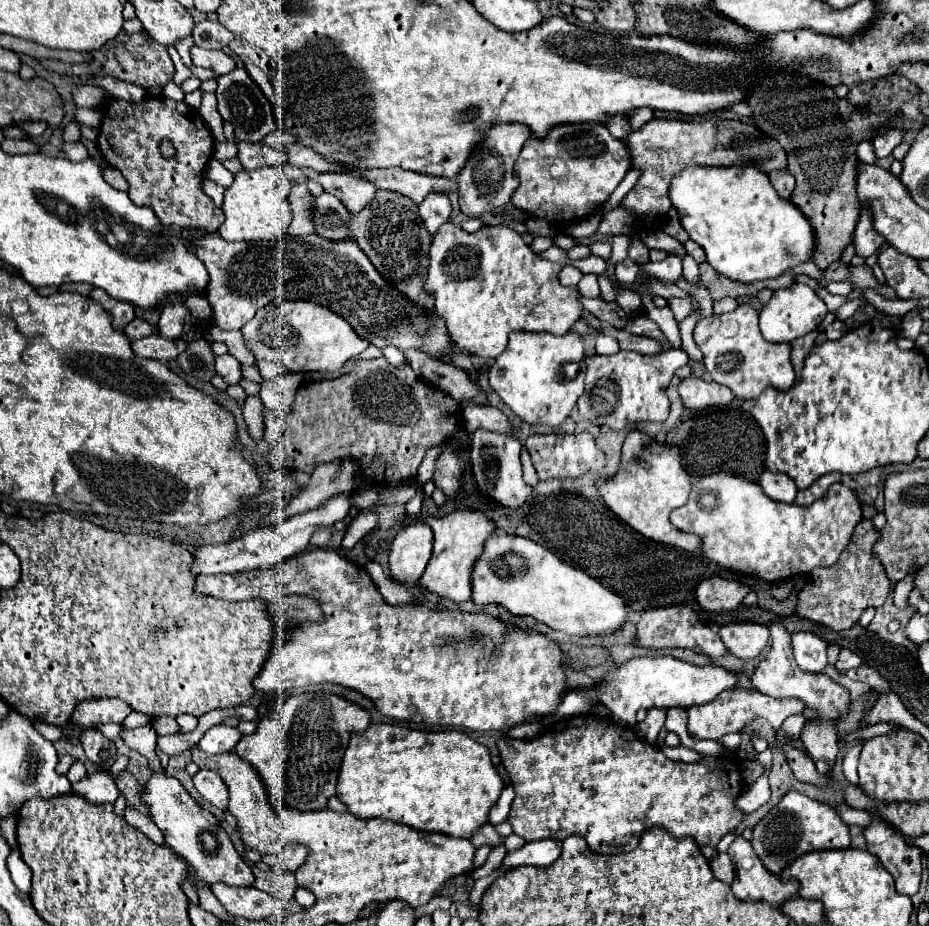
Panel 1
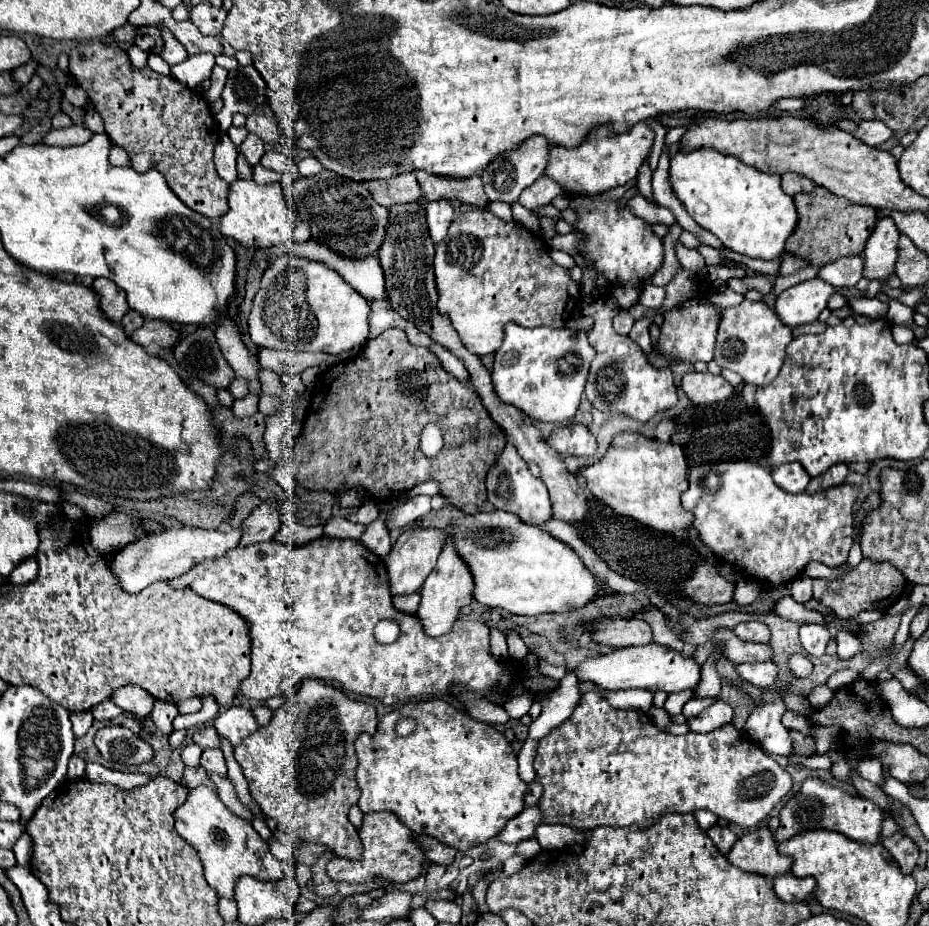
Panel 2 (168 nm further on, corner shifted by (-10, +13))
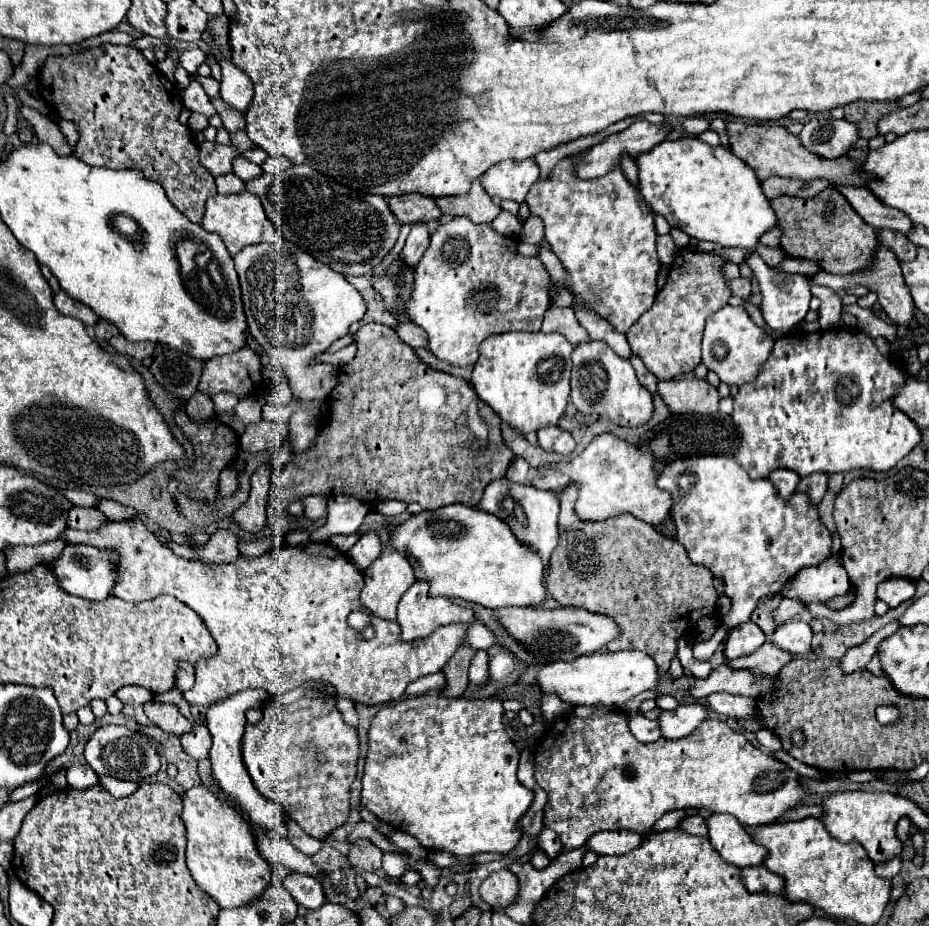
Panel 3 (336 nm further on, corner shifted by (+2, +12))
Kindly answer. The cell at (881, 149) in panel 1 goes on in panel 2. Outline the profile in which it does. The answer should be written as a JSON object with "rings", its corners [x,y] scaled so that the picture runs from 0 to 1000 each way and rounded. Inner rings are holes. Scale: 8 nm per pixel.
{"rings":[[[930,130],[926,132],[926,138],[919,143],[919,149],[928,151],[934,158],[945,158],[960,149],[960,140],[945,130]]]}

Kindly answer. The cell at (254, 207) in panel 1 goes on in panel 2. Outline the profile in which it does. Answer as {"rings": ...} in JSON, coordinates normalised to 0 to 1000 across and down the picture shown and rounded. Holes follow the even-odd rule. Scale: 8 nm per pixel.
{"rings":[[[254,194],[248,199],[245,210],[248,227],[237,235],[237,251],[243,257],[252,257],[263,266],[271,268],[291,268],[314,257],[314,248],[319,244],[319,229],[312,222],[312,216],[306,214],[306,205],[301,197],[278,199],[273,194]]]}

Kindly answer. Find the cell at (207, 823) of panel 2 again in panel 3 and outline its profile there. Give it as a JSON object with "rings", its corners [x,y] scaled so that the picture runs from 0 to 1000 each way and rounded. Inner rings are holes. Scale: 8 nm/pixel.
{"rings":[[[220,848],[207,850],[198,861],[196,887],[202,897],[200,932],[211,954],[239,979],[250,982],[269,975],[291,956],[293,936],[278,923],[269,893],[248,874],[226,859]]]}

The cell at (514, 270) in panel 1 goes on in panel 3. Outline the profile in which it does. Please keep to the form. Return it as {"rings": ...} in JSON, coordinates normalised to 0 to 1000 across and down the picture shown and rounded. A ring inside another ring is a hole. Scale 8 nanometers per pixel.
{"rings":[[[489,234],[487,239],[482,241],[476,241],[471,243],[471,247],[465,252],[463,256],[463,267],[459,269],[456,278],[452,280],[452,284],[446,288],[446,306],[443,306],[443,314],[441,314],[441,323],[439,323],[439,329],[437,329],[437,338],[439,342],[452,351],[459,362],[461,362],[461,373],[459,377],[471,386],[474,390],[480,390],[489,396],[502,396],[502,394],[510,394],[512,388],[515,388],[515,373],[527,364],[527,362],[534,362],[534,360],[547,360],[547,357],[581,357],[583,353],[583,344],[586,344],[586,336],[592,332],[592,316],[590,316],[590,293],[586,290],[586,286],[581,284],[579,278],[562,278],[560,273],[555,273],[555,265],[558,265],[558,258],[555,256],[538,256],[527,243],[510,243],[506,241],[506,237],[502,234]]]}

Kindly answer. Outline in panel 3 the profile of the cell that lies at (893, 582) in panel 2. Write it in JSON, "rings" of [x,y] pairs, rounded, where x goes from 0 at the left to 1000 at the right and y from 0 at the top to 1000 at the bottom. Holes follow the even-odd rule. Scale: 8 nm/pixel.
{"rings":[[[844,645],[844,647],[840,649],[840,653],[837,653],[837,658],[835,658],[835,668],[837,668],[837,671],[833,671],[833,673],[835,673],[835,675],[842,675],[842,673],[850,671],[863,656],[865,656],[865,653],[863,653],[861,649]]]}

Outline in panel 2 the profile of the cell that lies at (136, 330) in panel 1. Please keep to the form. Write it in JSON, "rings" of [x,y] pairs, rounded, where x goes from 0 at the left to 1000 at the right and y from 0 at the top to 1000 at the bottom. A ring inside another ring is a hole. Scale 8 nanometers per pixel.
{"rings":[[[138,335],[136,341],[131,343],[131,352],[133,352],[136,361],[142,361],[142,359],[149,356],[153,350],[155,350],[155,343],[153,343],[146,335]]]}

